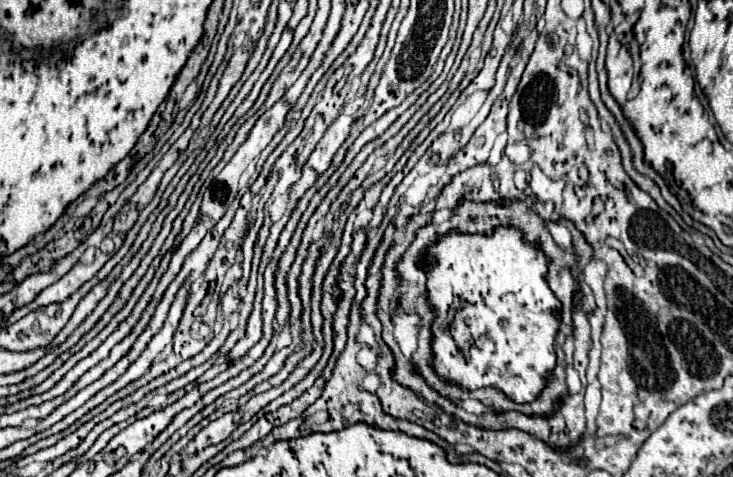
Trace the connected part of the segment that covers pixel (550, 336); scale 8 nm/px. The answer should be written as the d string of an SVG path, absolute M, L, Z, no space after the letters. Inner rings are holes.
M499 225L487 233L461 233L459 229L439 237L423 255L419 267L425 273L425 299L433 313L431 367L447 383L459 383L465 391L493 387L515 403L535 401L557 365L555 337L559 331L561 301L547 283L549 257L537 243L529 243L513 225ZM449 307L457 307L449 319Z

